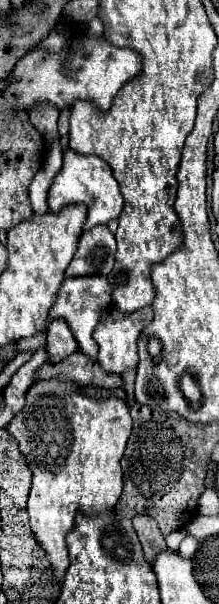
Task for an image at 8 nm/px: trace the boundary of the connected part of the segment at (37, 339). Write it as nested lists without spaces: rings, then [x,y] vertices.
[[[37,332],[35,336],[29,336],[29,338],[21,338],[19,344],[17,344],[17,350],[23,352],[23,350],[37,350],[45,346],[45,334],[43,332]]]

